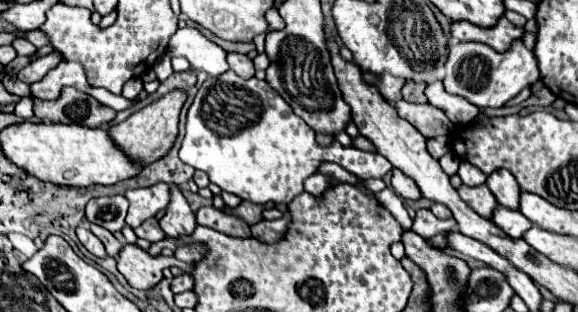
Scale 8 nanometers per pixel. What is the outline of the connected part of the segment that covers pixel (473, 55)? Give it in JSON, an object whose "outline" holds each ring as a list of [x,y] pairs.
{"outline":[[[513,40],[511,48],[505,52],[495,52],[483,42],[455,42],[449,48],[449,60],[445,68],[447,76],[443,82],[447,92],[465,98],[479,108],[499,108],[541,78],[535,54],[519,40]]]}

